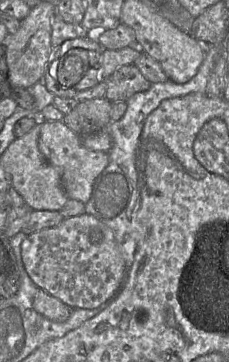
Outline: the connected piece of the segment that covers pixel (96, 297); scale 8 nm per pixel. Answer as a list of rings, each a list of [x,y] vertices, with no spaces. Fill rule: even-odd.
[[[87,213],[27,235],[21,244],[21,254],[24,268],[35,285],[73,309],[99,307],[125,282],[125,263],[113,231]]]

